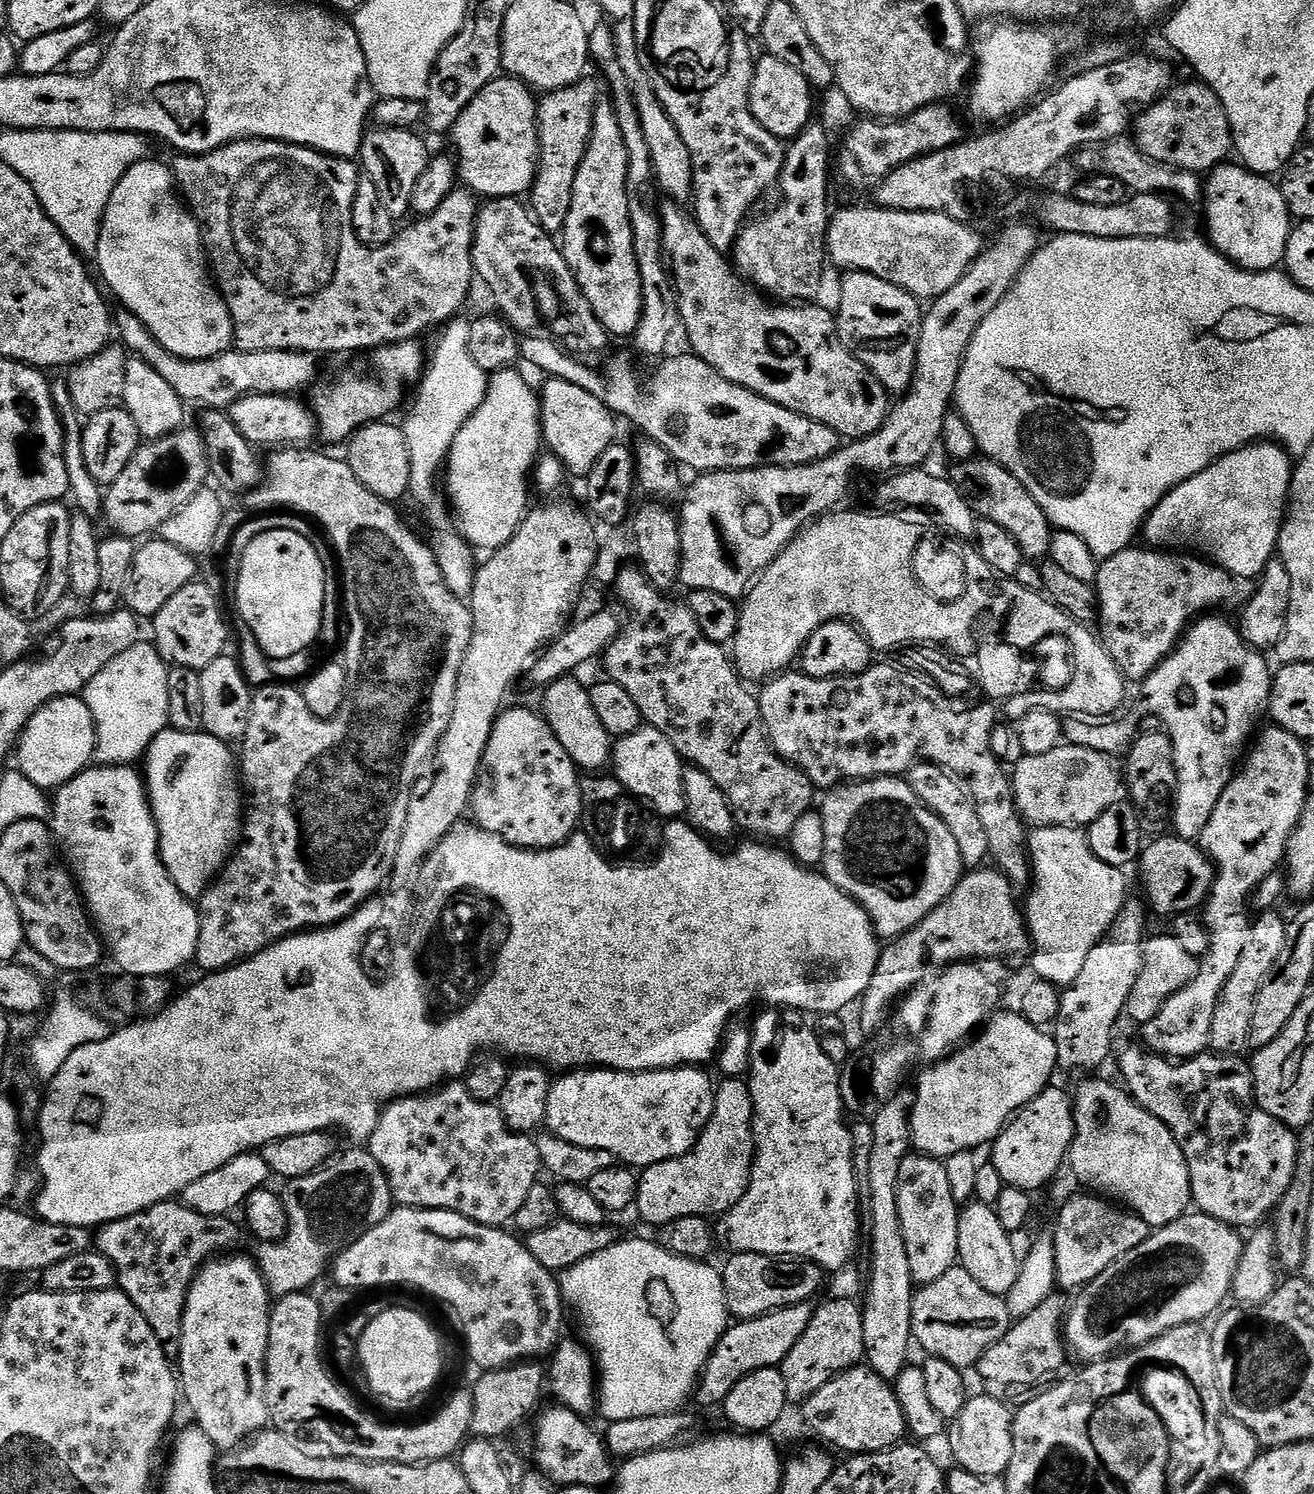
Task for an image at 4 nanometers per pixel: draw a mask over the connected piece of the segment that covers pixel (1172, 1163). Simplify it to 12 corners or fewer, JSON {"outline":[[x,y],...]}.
{"outline":[[1119,1085],[1073,1091],[1068,1168],[1153,1229],[1191,1207],[1169,1128]]}

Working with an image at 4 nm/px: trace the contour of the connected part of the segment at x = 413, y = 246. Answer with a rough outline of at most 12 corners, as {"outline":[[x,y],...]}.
{"outline":[[281,140],[171,161],[239,351],[447,325],[478,200],[386,244],[358,168]]}

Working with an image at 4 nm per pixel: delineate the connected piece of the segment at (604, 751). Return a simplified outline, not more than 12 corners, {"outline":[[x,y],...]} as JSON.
{"outline":[[572,674],[543,689],[542,715],[577,769],[609,767],[614,740]]}

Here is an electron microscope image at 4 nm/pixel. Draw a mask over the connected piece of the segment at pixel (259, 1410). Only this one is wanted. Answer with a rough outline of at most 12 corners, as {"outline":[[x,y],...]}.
{"outline":[[251,1255],[188,1288],[178,1383],[218,1450],[269,1427],[268,1287]]}

